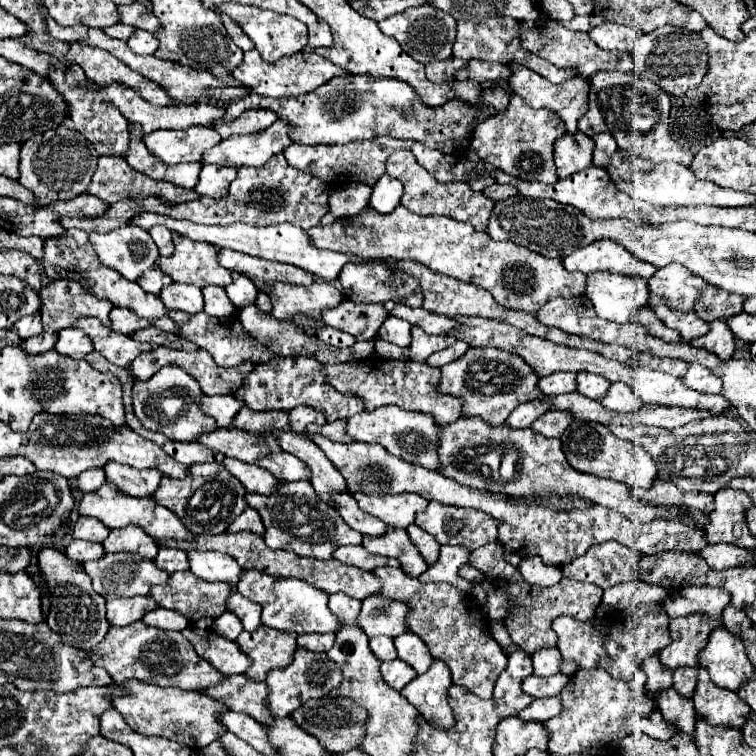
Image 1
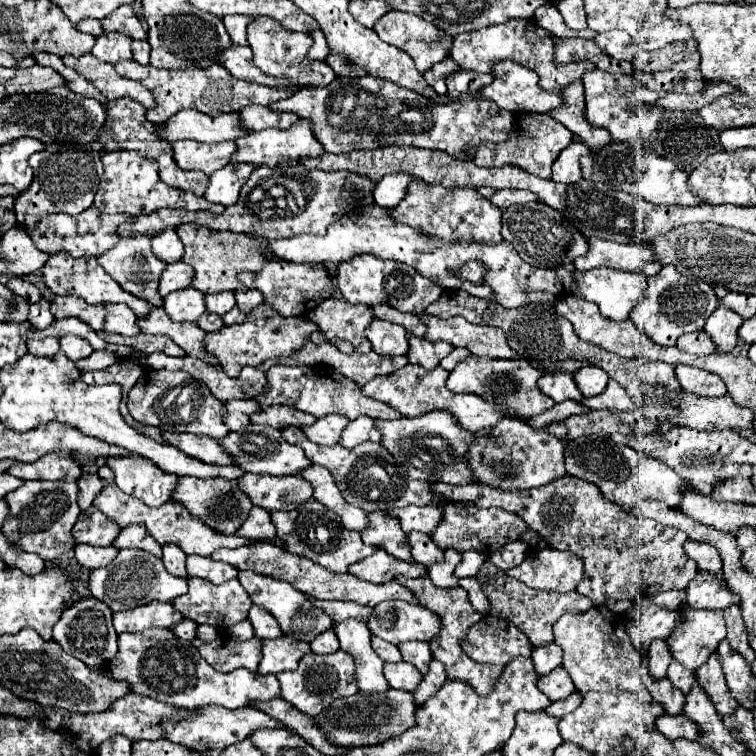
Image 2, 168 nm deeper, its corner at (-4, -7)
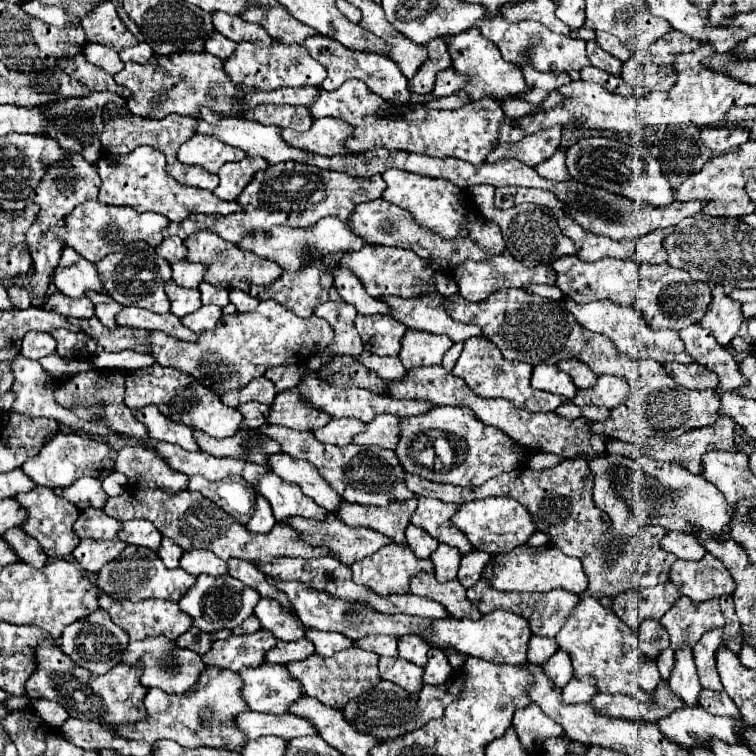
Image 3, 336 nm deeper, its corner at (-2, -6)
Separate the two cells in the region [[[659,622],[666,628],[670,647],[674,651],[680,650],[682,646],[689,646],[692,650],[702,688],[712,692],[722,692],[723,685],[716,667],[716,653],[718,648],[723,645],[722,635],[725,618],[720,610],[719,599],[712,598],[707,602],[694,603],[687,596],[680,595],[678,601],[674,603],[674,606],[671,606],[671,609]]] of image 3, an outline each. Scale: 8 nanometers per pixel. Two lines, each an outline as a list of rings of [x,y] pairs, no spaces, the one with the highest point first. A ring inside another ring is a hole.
[[[680,595],[659,622],[666,628],[670,647],[678,651],[682,646],[692,649],[705,632],[723,629],[725,618],[720,610],[719,599],[694,603],[687,596]]]
[[[723,629],[705,632],[699,642],[691,649],[700,685],[703,689],[712,692],[723,691],[716,667],[716,653],[718,648],[723,645],[722,635]]]

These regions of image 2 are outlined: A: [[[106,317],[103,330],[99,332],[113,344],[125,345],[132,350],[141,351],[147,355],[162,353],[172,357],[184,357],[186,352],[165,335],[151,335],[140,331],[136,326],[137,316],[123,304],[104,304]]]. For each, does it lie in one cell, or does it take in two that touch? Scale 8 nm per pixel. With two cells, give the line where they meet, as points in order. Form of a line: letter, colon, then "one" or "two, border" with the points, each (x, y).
A: two, border (103, 330), (124, 335), (134, 335), (141, 332)

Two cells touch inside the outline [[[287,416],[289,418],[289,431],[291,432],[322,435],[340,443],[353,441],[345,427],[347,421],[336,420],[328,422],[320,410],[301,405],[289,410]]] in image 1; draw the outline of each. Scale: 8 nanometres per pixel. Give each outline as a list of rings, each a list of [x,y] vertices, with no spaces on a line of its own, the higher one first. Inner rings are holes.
[[[296,406],[287,412],[289,418],[289,431],[305,433],[308,424],[316,423],[318,426],[326,424],[326,417],[320,410],[309,406]]]
[[[336,420],[334,422],[326,421],[326,424],[322,426],[312,423],[308,424],[305,433],[309,435],[322,435],[334,442],[349,443],[353,441],[353,438],[348,435],[345,425],[347,425],[347,421],[345,420]]]

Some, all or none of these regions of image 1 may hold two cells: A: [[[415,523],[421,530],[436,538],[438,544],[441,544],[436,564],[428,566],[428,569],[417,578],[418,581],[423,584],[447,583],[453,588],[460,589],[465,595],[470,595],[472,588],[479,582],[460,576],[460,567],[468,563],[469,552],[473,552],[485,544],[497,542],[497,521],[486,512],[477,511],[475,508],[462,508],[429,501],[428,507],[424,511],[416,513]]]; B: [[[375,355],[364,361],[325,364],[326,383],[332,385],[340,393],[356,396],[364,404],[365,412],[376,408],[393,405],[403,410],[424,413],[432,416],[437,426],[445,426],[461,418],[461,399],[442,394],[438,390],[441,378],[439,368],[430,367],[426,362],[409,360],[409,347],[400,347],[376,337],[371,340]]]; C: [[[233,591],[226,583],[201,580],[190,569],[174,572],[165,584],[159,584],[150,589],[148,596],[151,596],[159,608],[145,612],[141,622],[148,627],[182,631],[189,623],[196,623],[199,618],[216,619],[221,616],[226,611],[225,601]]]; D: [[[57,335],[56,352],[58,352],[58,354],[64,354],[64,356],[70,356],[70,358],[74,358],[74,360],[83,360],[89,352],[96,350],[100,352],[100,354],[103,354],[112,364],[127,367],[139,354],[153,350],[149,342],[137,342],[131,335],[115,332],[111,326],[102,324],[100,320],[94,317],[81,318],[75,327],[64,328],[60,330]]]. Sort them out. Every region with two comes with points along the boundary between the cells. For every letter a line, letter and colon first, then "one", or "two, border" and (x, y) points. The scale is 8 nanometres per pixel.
A: two, border (441, 545), (456, 544), (465, 547), (469, 551)
B: two, border (375, 355), (389, 359), (408, 359)
C: two, border (159, 607), (178, 611), (189, 622)
D: two, border (75, 327), (79, 327), (87, 335), (94, 349)

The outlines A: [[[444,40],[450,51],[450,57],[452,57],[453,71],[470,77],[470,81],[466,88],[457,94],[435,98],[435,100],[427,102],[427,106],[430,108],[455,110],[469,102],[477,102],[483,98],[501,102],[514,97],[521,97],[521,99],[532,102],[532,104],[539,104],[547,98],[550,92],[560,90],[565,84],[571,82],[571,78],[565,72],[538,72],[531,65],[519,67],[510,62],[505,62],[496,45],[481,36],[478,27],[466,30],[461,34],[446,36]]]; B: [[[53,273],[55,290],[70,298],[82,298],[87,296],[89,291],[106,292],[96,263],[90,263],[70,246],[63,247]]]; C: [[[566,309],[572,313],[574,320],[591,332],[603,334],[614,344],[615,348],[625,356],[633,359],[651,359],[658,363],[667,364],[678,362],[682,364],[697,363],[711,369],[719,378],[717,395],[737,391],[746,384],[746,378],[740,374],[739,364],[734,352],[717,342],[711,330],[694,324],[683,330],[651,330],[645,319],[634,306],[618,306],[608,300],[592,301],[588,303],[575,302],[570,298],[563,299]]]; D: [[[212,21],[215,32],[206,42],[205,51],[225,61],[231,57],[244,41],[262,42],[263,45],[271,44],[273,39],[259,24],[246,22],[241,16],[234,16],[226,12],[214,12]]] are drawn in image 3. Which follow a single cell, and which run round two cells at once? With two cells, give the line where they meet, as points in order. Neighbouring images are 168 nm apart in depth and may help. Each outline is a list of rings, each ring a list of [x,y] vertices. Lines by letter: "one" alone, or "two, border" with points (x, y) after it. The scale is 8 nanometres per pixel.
A: two, border (521, 67), (521, 72), (529, 89), (520, 96)
B: one
C: two, border (679, 331), (678, 334), (685, 351), (695, 362)
D: two, border (215, 31), (219, 31), (237, 43)

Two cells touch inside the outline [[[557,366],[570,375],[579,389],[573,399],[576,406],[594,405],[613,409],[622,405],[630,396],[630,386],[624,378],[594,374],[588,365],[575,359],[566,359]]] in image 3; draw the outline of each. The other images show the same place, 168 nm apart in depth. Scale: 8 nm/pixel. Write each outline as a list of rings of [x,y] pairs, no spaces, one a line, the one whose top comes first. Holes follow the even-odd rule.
[[[566,359],[559,362],[557,366],[562,372],[570,375],[572,382],[578,389],[588,389],[595,386],[595,382],[598,381],[598,375],[594,374],[588,365],[584,364],[584,362],[579,362],[579,360]]]
[[[598,375],[595,386],[579,389],[574,395],[576,406],[594,405],[613,409],[622,405],[630,396],[630,386],[624,378],[613,375]]]

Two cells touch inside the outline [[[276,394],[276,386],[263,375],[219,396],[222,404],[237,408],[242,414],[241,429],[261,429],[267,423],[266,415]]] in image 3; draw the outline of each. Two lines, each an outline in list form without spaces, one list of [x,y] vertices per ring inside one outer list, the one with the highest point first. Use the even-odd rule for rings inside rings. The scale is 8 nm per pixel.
[[[263,375],[250,380],[244,386],[222,393],[219,396],[222,404],[231,408],[237,408],[241,404],[253,401],[271,406],[276,394],[276,386]]]
[[[253,401],[241,404],[237,409],[243,417],[241,429],[261,429],[261,426],[267,423],[266,415],[270,406]]]

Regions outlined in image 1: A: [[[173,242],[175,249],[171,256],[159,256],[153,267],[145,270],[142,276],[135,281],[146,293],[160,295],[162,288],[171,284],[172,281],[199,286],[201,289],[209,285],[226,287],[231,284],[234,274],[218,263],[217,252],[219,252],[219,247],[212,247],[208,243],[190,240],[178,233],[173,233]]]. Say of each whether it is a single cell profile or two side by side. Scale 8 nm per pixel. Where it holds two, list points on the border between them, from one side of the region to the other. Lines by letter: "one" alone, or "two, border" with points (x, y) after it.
A: two, border (153, 267), (155, 266), (167, 273), (173, 280)

